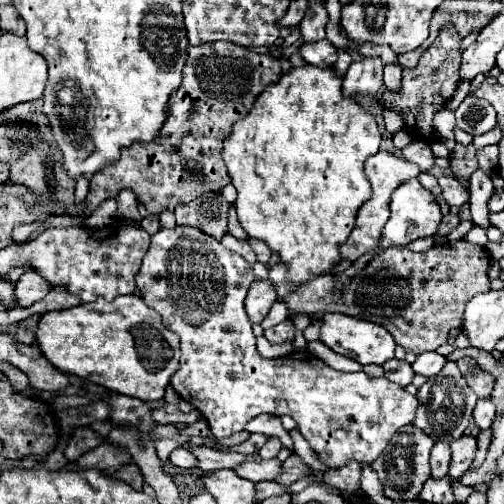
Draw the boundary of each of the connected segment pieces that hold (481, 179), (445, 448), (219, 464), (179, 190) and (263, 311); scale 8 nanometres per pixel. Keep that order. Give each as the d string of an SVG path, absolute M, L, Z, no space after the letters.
M477 169L469 179L469 191L471 191L469 205L471 205L473 223L483 229L489 229L491 221L489 221L489 213L487 213L487 201L489 201L489 195L495 191L491 177L485 171Z
M437 439L437 443L431 449L431 475L433 477L445 477L449 471L449 461L451 461L451 447L443 439Z
M207 445L203 447L189 447L195 457L199 459L199 469L203 471L215 471L215 469L223 469L223 467L229 467L229 469L235 469L239 463L245 463L245 459L249 455L241 455L241 453L221 453L221 451L215 451Z
M215 41L215 43L205 43L197 47L187 47L187 63L183 67L183 81L181 87L171 93L169 99L169 109L167 109L167 119L159 131L159 135L151 143L133 143L123 151L123 155L115 161L109 163L99 175L91 177L89 183L89 193L81 205L85 205L85 213L75 217L75 215L53 215L47 221L36 221L35 223L17 226L13 229L12 237L17 244L28 241L30 235L40 229L50 227L71 227L71 225L83 225L85 219L107 199L107 197L117 197L121 189L131 189L141 203L145 203L149 213L159 215L163 209L175 209L177 203L189 203L195 197L207 193L207 191L221 191L223 185L227 185L231 179L227 175L227 167L221 157L223 149L223 139L227 133L231 133L231 125L239 119L243 119L257 95L269 85L279 81L281 77L281 65L275 57L271 55L261 55L253 53L247 47L227 43L227 41Z
M269 279L255 281L245 299L245 309L247 309L251 323L261 323L275 301L277 301L275 285Z

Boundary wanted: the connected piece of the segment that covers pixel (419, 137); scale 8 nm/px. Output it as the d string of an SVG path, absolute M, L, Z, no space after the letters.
M451 23L443 25L443 31L439 31L439 37L433 41L433 45L421 55L419 65L411 71L403 69L401 77L401 89L389 91L383 87L383 107L399 113L405 121L405 131L415 141L433 143L437 141L435 129L433 129L433 117L437 111L441 111L447 101L453 97L457 85L459 85L459 63L461 63L461 41L459 35L455 35L455 27Z

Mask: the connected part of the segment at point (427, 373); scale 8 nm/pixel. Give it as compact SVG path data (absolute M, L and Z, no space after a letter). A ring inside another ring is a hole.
M436 351L425 352L417 356L412 369L415 374L429 378L437 375L446 361L446 358Z

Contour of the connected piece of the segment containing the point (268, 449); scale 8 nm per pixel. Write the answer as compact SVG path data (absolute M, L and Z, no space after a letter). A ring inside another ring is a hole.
M271 437L263 447L261 447L261 451L259 451L259 455L263 457L263 459L273 459L273 457L277 457L277 453L279 453L279 449L281 449L283 445L281 445L281 441L277 439L277 437Z

